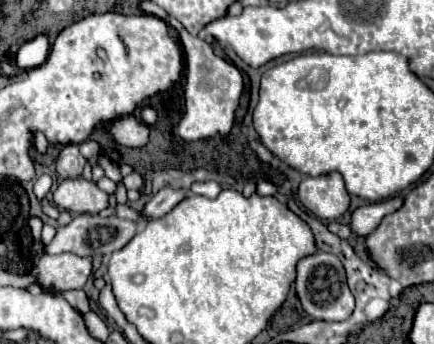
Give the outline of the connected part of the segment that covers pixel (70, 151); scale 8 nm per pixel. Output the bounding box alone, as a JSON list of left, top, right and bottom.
[55,145,87,179]

